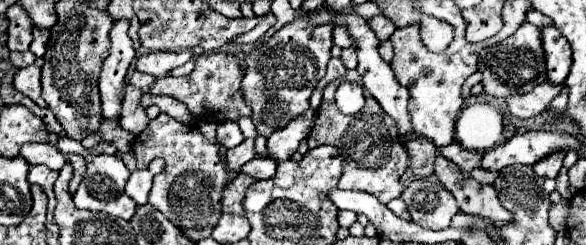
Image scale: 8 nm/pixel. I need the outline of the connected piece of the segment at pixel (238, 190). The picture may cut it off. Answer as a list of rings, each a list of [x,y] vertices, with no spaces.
[[[241,173],[239,177],[235,177],[223,191],[223,211],[225,213],[235,213],[235,215],[243,215],[243,197],[245,197],[245,191],[247,187],[255,183],[253,177]]]

